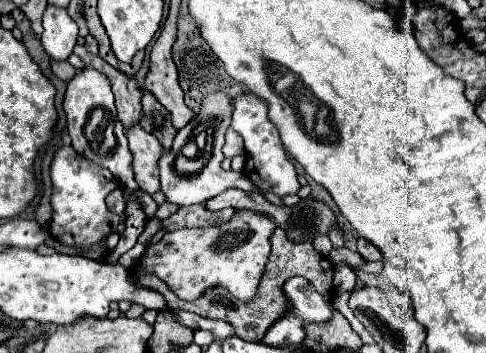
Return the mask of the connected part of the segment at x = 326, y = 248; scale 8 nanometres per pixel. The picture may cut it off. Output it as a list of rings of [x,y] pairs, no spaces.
[[[318,235],[313,240],[314,248],[324,257],[328,257],[333,248],[332,242],[327,236]]]

